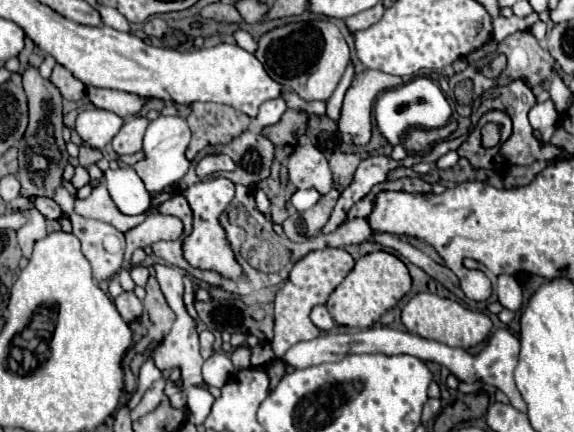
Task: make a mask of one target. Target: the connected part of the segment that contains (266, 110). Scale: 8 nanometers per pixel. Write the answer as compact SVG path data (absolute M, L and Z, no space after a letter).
M272 99L272 101L266 101L262 107L260 107L260 113L258 113L258 125L260 127L270 127L270 125L276 125L280 121L280 117L284 115L284 111L288 109L286 101L284 99Z

